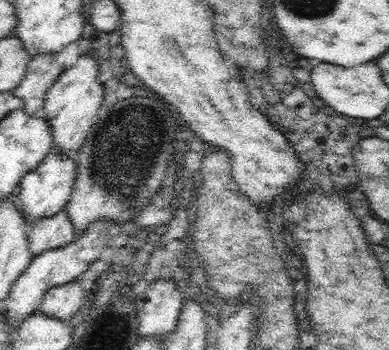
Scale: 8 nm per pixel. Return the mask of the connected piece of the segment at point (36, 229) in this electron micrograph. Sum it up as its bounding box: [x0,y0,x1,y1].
[28,208,77,256]

